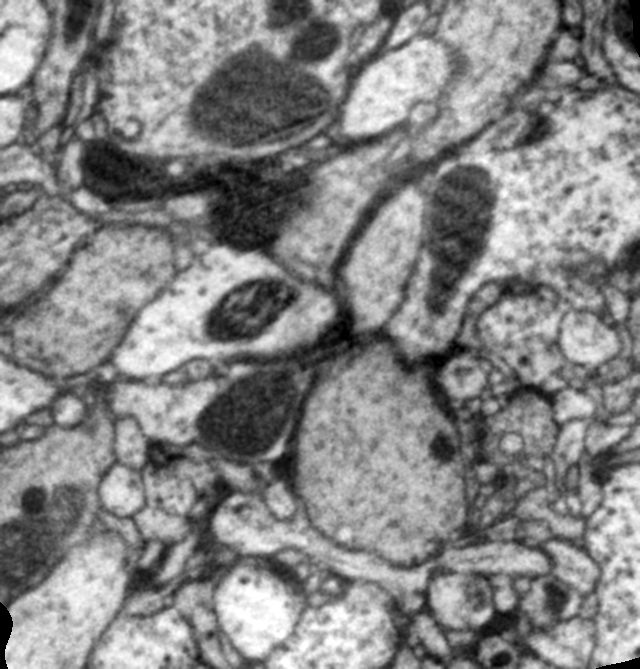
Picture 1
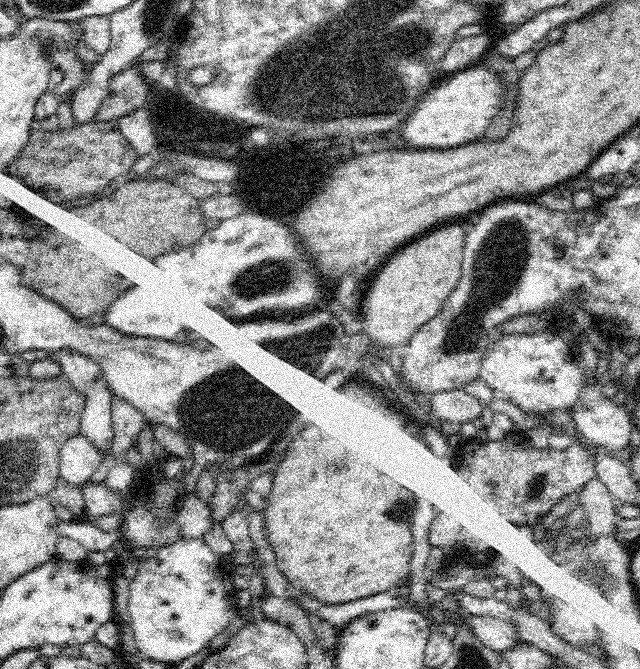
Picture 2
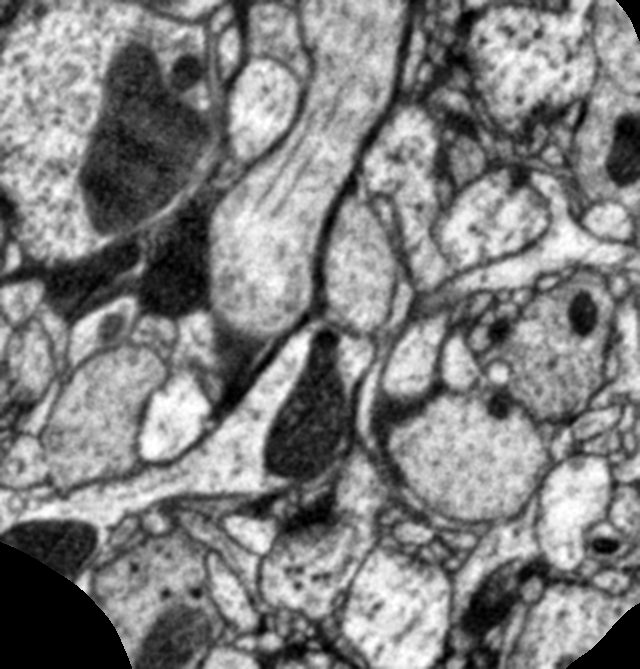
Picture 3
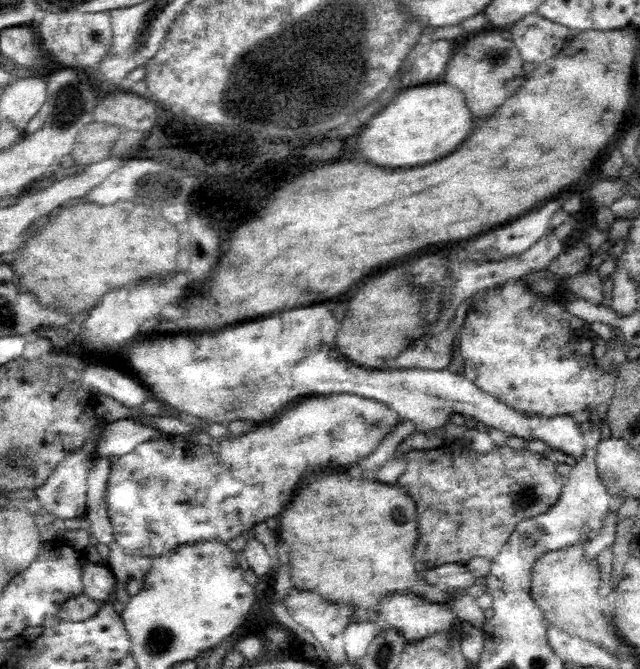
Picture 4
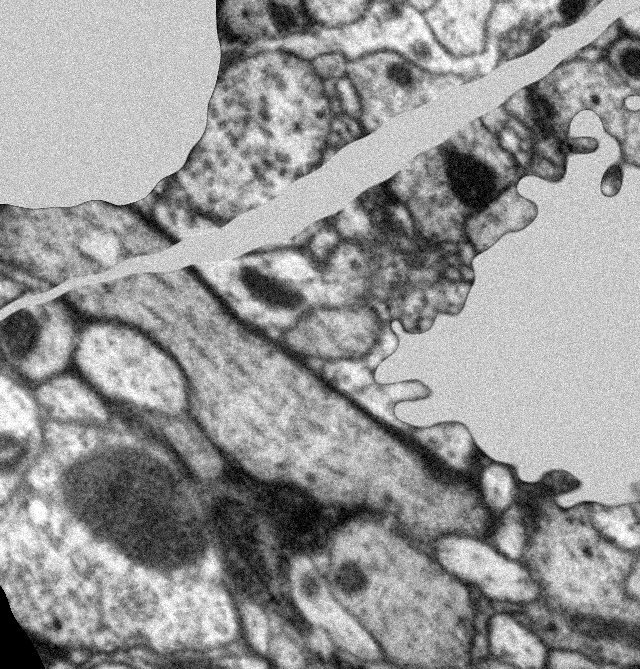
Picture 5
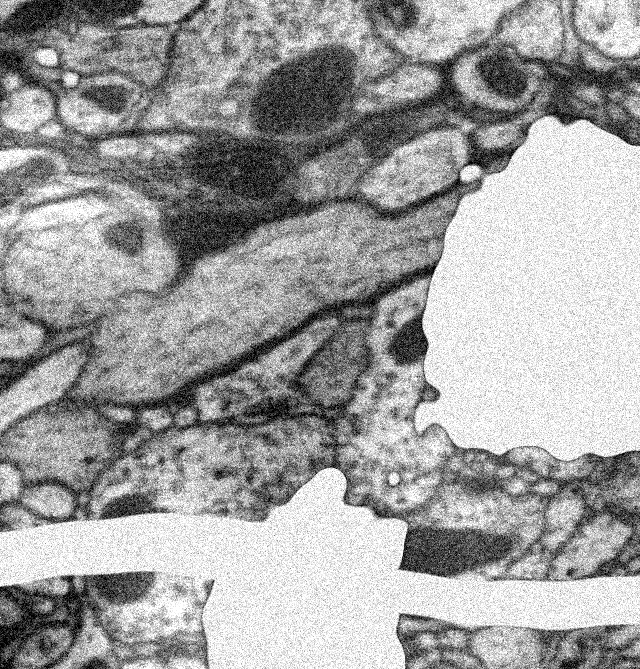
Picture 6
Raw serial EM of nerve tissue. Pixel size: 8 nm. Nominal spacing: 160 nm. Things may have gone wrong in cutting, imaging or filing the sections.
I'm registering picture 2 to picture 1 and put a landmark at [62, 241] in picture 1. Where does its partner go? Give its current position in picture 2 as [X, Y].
[114, 172]

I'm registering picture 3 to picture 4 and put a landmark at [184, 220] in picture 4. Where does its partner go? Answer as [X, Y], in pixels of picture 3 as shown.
[142, 341]

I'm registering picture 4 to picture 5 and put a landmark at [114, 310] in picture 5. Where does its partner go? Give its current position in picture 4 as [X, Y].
[468, 140]

